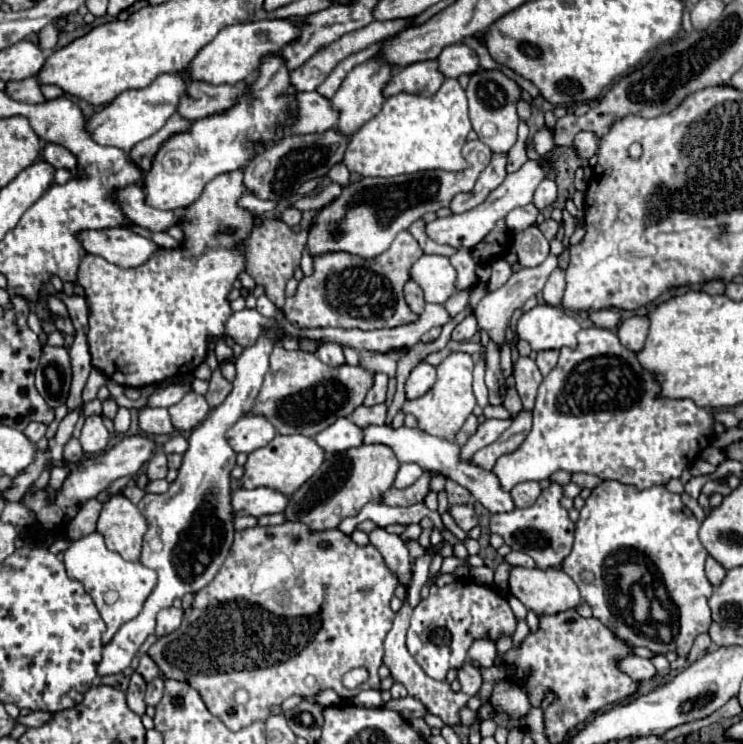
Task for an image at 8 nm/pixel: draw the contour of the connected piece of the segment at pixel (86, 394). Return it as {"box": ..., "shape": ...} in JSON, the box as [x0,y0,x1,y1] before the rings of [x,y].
{"box":[83,368,107,402],"shape":[[[93,368],[91,376],[89,376],[87,384],[85,384],[85,390],[83,390],[83,402],[89,402],[89,400],[97,398],[97,392],[99,392],[99,388],[103,384],[107,384],[107,376],[99,368]]]}

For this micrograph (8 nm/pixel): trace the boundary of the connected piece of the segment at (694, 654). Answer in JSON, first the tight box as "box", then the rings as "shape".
{"box":[687,634,713,664],"shape":[[[701,634],[701,636],[697,636],[695,638],[695,644],[693,644],[693,648],[691,648],[691,652],[689,652],[689,656],[687,656],[687,662],[689,664],[693,664],[695,660],[699,660],[709,648],[713,648],[713,642],[711,642],[711,638],[707,636],[707,634]]]}

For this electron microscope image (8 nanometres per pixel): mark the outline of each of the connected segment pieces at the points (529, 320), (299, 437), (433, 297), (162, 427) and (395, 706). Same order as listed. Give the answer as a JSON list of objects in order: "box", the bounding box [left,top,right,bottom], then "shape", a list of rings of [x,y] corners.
[{"box":[517,304,579,350],"shape":[[[537,304],[529,312],[523,312],[517,320],[517,336],[527,340],[533,350],[559,350],[561,346],[577,346],[579,322],[565,312],[563,306]]]},{"box":[241,434,325,494],"shape":[[[293,434],[293,436],[275,436],[267,446],[261,450],[255,450],[253,454],[247,456],[245,472],[241,476],[241,486],[243,488],[271,488],[281,494],[293,494],[297,488],[301,488],[325,462],[325,452],[323,448],[309,436],[303,434]]]},{"box":[409,254,455,304],"shape":[[[423,254],[409,270],[411,280],[415,280],[425,292],[427,302],[445,304],[447,298],[455,294],[455,270],[445,256]]]},{"box":[139,406,175,434],"shape":[[[149,406],[139,410],[139,428],[145,434],[173,434],[175,432],[167,410],[165,408],[149,408]]]},{"box":[385,698,427,720],"shape":[[[391,698],[387,704],[385,704],[385,708],[389,708],[389,710],[393,710],[393,712],[397,712],[397,714],[401,714],[405,720],[407,718],[423,718],[427,712],[425,712],[425,706],[421,706],[421,702],[417,702],[417,698],[399,698],[399,700],[395,700],[395,698]]]}]

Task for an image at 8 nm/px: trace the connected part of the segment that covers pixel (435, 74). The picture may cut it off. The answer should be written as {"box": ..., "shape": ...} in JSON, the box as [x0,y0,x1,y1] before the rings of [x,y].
{"box":[383,60,445,96],"shape":[[[437,60],[415,62],[405,68],[393,72],[391,80],[383,88],[383,96],[395,96],[399,92],[417,94],[417,96],[433,96],[443,84],[445,76],[437,68]]]}

